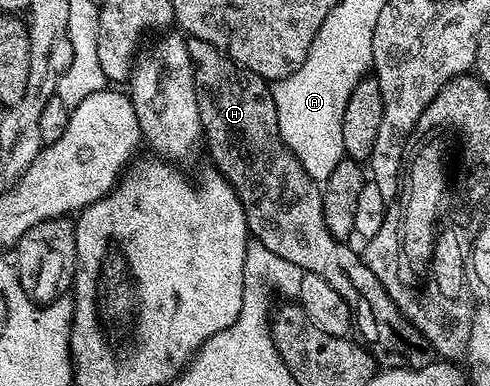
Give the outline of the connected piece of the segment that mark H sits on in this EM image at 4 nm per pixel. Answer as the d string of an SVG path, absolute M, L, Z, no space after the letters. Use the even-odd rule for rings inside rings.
M187 37L186 48L188 50L188 56L194 65L194 87L196 88L196 100L198 101L198 107L200 108L200 120L202 121L202 128L204 131L204 144L206 142L207 146L210 148L210 156L215 162L213 162L213 165L216 167L218 173L223 174L224 177L230 181L230 185L233 186L236 193L238 193L238 199L240 200L240 204L244 210L244 216L246 217L247 231L249 231L257 241L264 243L270 252L276 252L276 256L280 256L284 260L296 264L305 273L315 274L324 280L328 280L328 284L332 284L332 288L336 288L336 292L340 292L340 296L344 296L344 300L350 309L350 315L354 318L353 329L356 331L356 334L358 330L359 335L357 334L357 337L361 339L366 349L373 354L375 363L377 363L379 367L393 368L395 370L415 370L416 368L427 366L429 362L435 361L435 351L431 349L429 345L424 344L422 334L416 329L413 321L411 321L407 315L406 318L402 315L401 308L394 303L395 299L387 294L384 284L380 284L380 280L376 280L376 272L372 272L372 268L368 268L362 262L361 253L359 253L357 249L353 250L352 247L346 246L350 244L334 238L332 232L328 232L328 228L324 224L321 185L315 182L313 178L310 178L308 172L304 172L304 168L300 162L296 160L294 153L283 144L282 137L278 134L278 117L276 116L276 104L274 103L274 91L271 83L260 75L253 74L251 70L244 69L243 66L232 61L227 54L221 54L217 48L204 40Z

